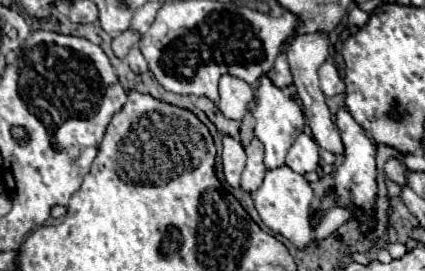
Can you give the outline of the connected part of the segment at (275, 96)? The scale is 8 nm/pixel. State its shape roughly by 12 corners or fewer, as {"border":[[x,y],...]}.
{"border":[[264,75],[256,89],[256,137],[264,165],[284,165],[304,131],[296,87]]}

